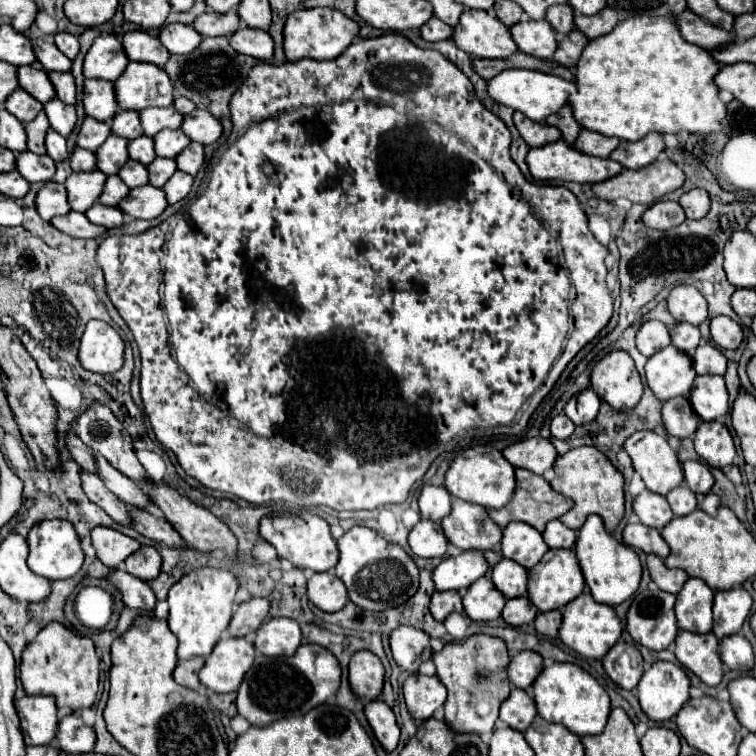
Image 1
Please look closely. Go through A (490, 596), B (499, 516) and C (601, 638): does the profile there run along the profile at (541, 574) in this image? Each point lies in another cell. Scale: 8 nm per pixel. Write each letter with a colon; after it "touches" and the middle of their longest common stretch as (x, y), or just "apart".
A: apart
B: apart
C: touches (571, 601)

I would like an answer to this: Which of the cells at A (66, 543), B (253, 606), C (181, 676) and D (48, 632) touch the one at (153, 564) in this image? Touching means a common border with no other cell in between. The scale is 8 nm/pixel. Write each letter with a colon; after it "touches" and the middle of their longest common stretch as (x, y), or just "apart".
A: apart
B: apart
C: apart
D: apart

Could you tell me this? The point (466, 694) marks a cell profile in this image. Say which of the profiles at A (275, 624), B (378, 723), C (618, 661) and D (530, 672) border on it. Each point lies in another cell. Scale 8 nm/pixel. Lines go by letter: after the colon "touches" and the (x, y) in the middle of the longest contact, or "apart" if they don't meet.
A: apart
B: apart
C: apart
D: touches (506, 672)

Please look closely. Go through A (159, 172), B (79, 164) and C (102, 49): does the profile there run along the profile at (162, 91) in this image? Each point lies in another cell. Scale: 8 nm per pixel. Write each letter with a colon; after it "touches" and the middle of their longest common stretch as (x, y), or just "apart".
A: apart
B: apart
C: touches (123, 72)

